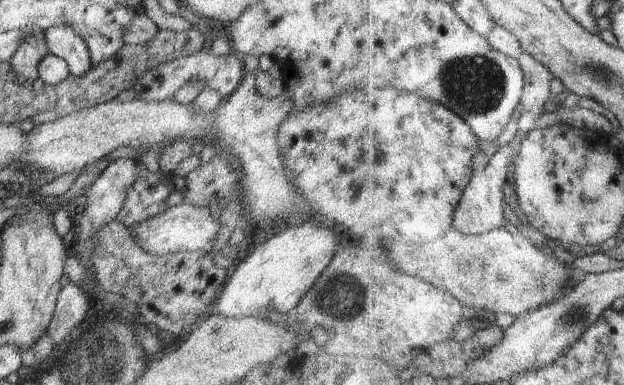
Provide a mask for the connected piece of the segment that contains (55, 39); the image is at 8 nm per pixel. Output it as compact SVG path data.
M55 23L44 30L44 36L49 52L68 64L71 75L84 75L93 66L87 43L71 25Z

